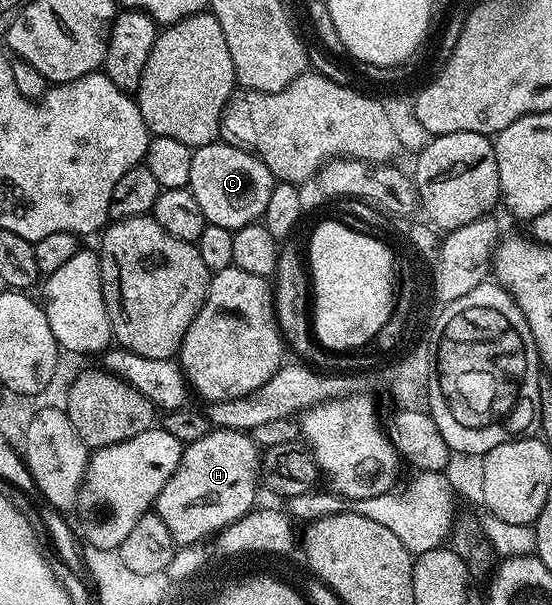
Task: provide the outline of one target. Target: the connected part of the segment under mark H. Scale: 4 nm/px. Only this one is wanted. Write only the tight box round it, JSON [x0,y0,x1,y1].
[153,430,261,545]

